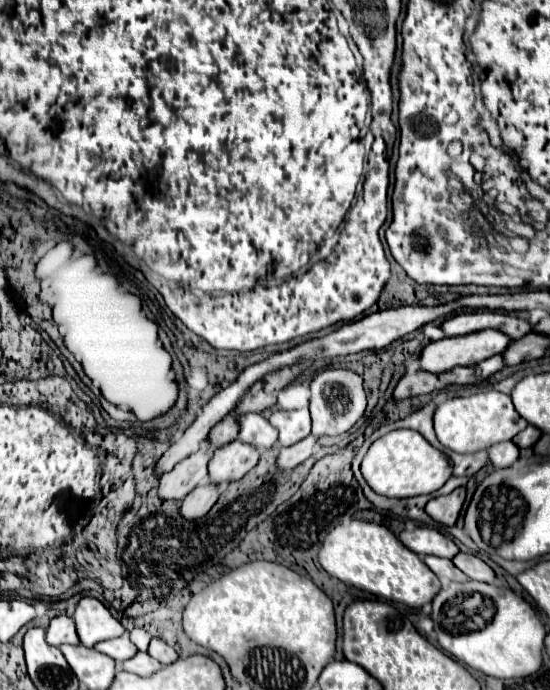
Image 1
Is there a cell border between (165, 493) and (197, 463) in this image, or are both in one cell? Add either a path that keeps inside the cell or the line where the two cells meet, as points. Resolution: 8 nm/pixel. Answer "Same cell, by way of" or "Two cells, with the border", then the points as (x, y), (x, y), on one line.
Same cell, by way of (182, 474)

